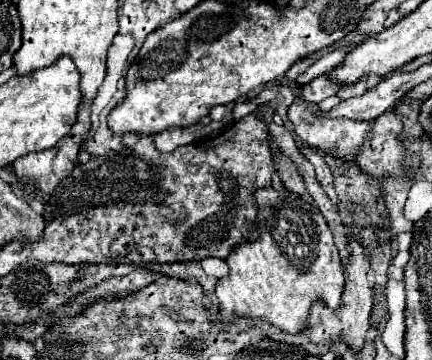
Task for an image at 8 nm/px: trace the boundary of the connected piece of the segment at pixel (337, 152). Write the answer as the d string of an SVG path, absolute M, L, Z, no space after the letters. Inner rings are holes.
M300 98L294 100L294 104L290 106L288 110L288 116L294 124L294 130L296 134L300 136L300 140L308 146L314 146L314 148L320 148L324 152L330 152L338 158L344 158L344 160L354 160L360 146L364 144L364 140L368 138L370 134L370 124L368 122L358 122L358 120L346 120L346 118L332 118L332 120L326 120L326 118L318 118L316 116L318 112L318 104L310 104L310 102L304 102Z

